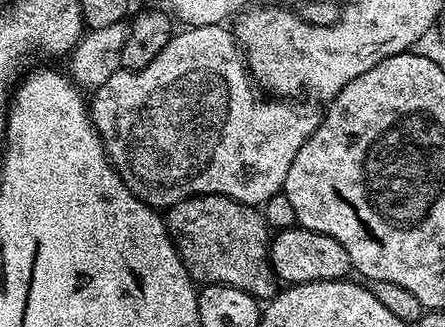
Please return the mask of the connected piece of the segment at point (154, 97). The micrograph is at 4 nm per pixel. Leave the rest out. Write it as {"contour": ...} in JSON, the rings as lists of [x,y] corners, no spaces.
{"contour":[[[226,25],[187,26],[180,34],[179,31],[172,33],[169,44],[165,44],[165,48],[161,48],[161,52],[157,52],[157,60],[153,60],[153,64],[145,64],[145,68],[140,70],[120,68],[113,76],[109,76],[109,80],[105,80],[105,84],[101,84],[99,89],[94,91],[89,102],[89,113],[91,123],[95,125],[95,131],[103,141],[103,150],[112,166],[115,167],[115,171],[121,176],[124,184],[148,206],[170,208],[176,206],[181,200],[192,198],[198,194],[220,194],[226,198],[243,202],[246,206],[259,208],[274,194],[282,191],[285,176],[289,176],[289,164],[293,164],[293,156],[297,156],[297,152],[301,152],[301,144],[305,144],[305,140],[309,140],[309,136],[313,136],[313,132],[319,126],[321,110],[318,110],[318,108],[320,109],[318,105],[307,100],[294,102],[280,100],[274,96],[258,98],[255,90],[257,91],[257,86],[243,60],[243,52],[239,48],[234,33]]]}

